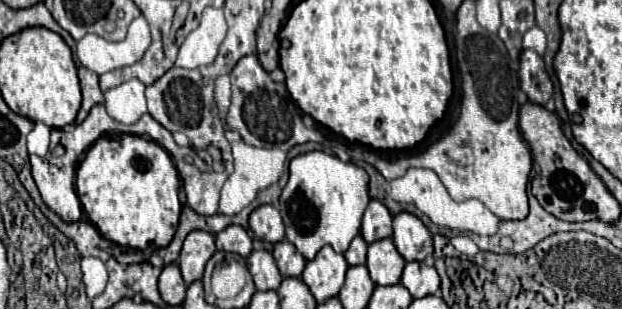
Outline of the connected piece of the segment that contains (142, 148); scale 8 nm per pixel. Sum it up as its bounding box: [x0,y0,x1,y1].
[75,134,181,250]

